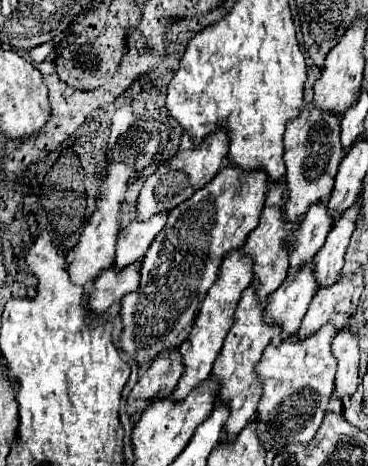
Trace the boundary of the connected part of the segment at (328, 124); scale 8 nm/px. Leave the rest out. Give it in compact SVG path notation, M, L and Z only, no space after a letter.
M312 103L302 105L302 113L288 123L284 133L284 163L286 163L286 187L290 199L286 203L288 221L300 221L306 217L310 205L326 199L332 193L334 177L342 159L340 147L340 121L336 115L326 113Z

